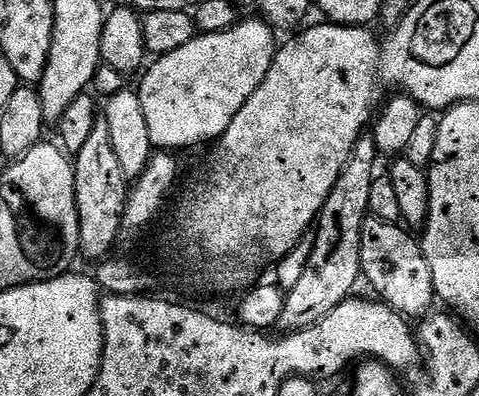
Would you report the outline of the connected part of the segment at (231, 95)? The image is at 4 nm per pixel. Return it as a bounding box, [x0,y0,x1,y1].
[139,19,279,151]

